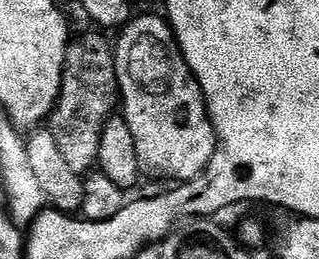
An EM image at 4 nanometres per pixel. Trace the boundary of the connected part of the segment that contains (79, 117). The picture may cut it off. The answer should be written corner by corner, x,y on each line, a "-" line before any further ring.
90,31
94,32
86,32
83,36
75,35
66,47
62,89
48,121
52,138
56,138
69,168
80,174
89,173
97,165
104,126
120,108
114,44
106,41
101,31

